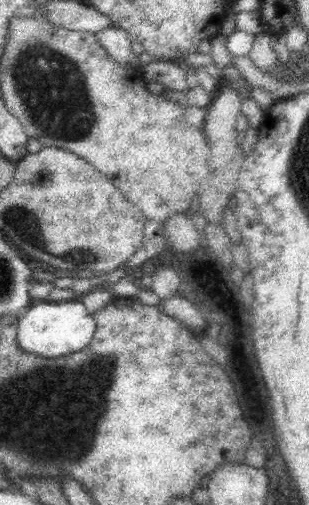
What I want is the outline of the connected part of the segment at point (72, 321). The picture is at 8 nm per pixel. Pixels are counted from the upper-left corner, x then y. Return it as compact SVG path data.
M77 298L67 302L42 301L27 307L25 312L17 318L16 340L21 350L41 357L61 357L67 353L77 353L87 347L93 339L95 322L83 302Z

